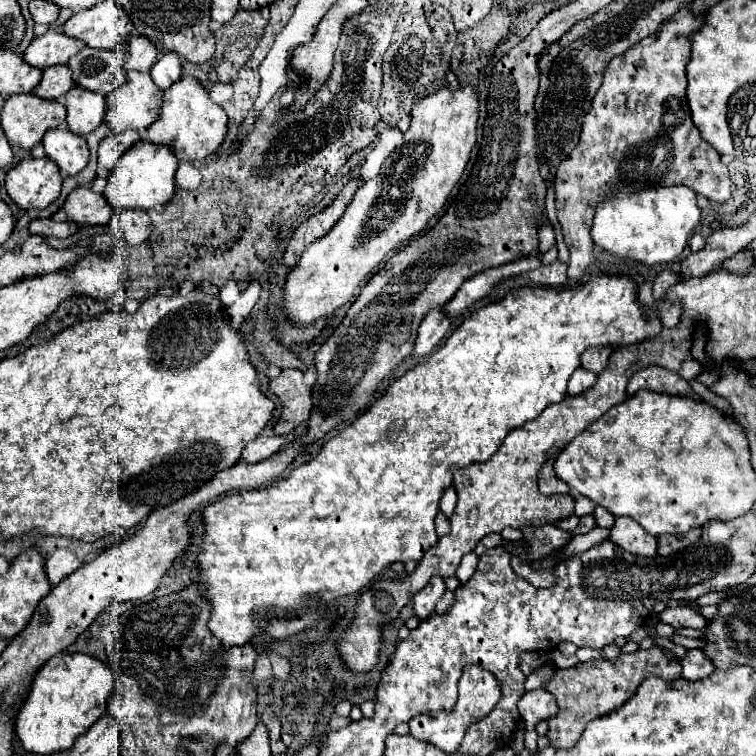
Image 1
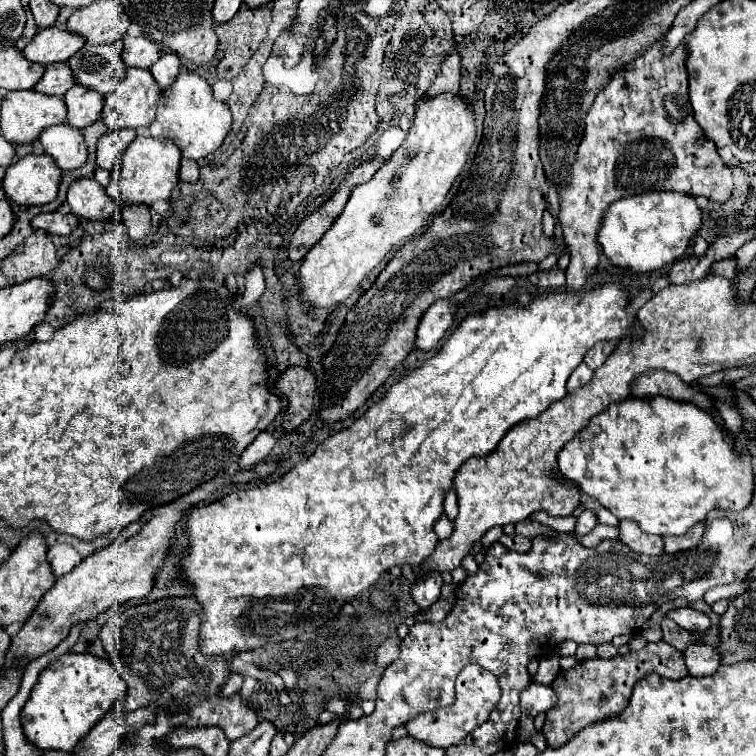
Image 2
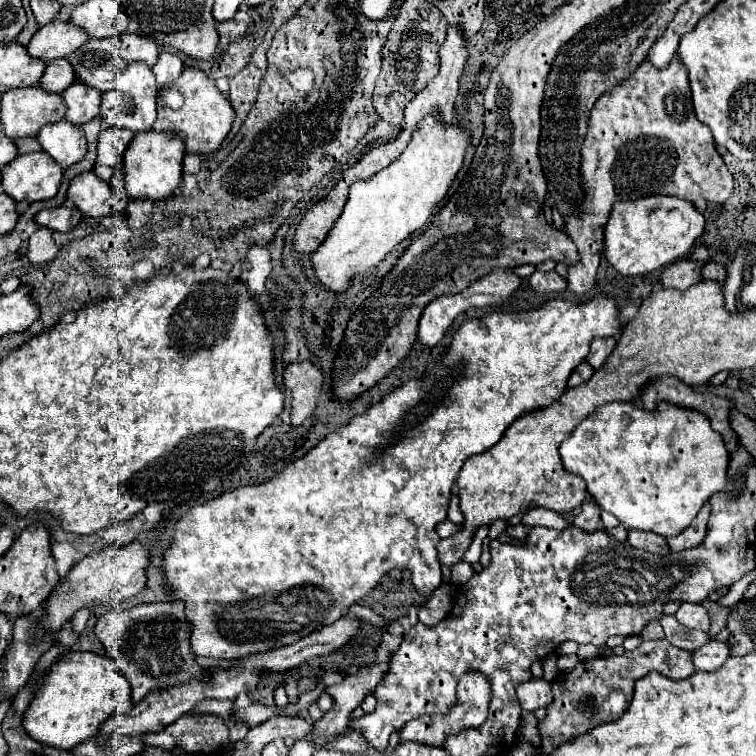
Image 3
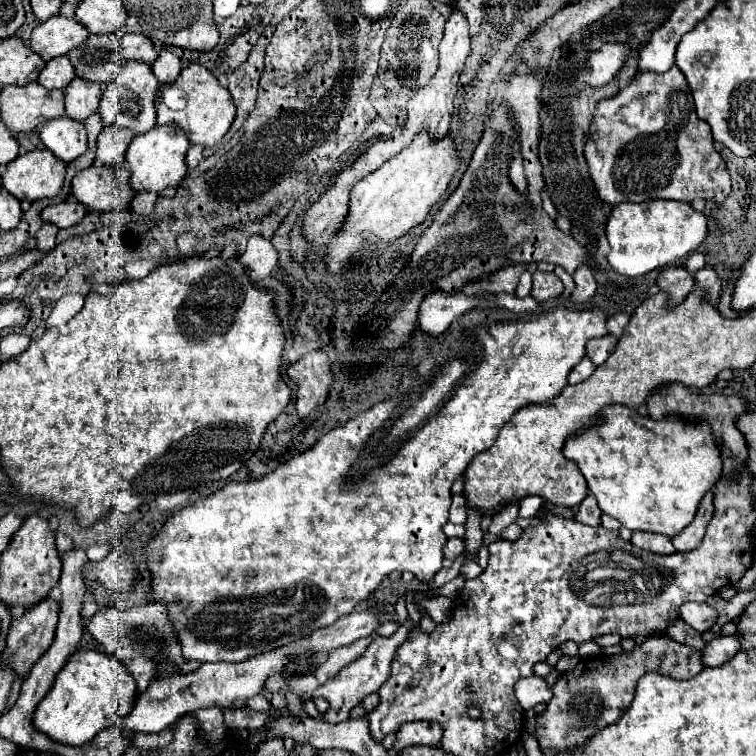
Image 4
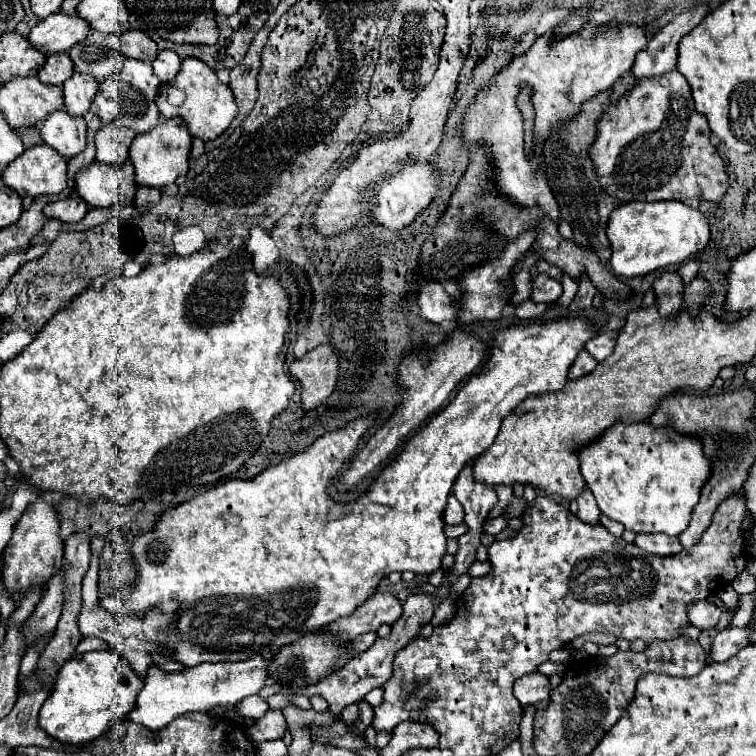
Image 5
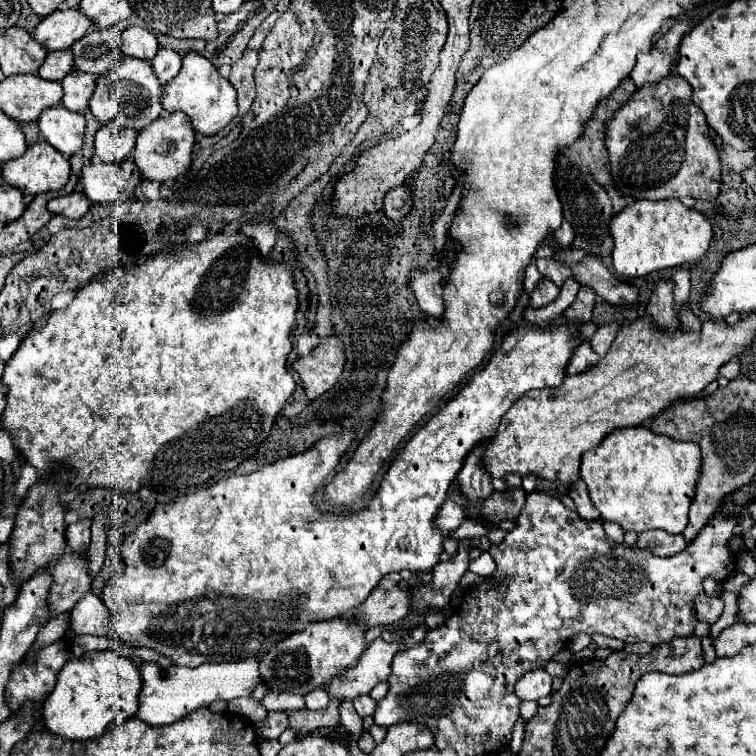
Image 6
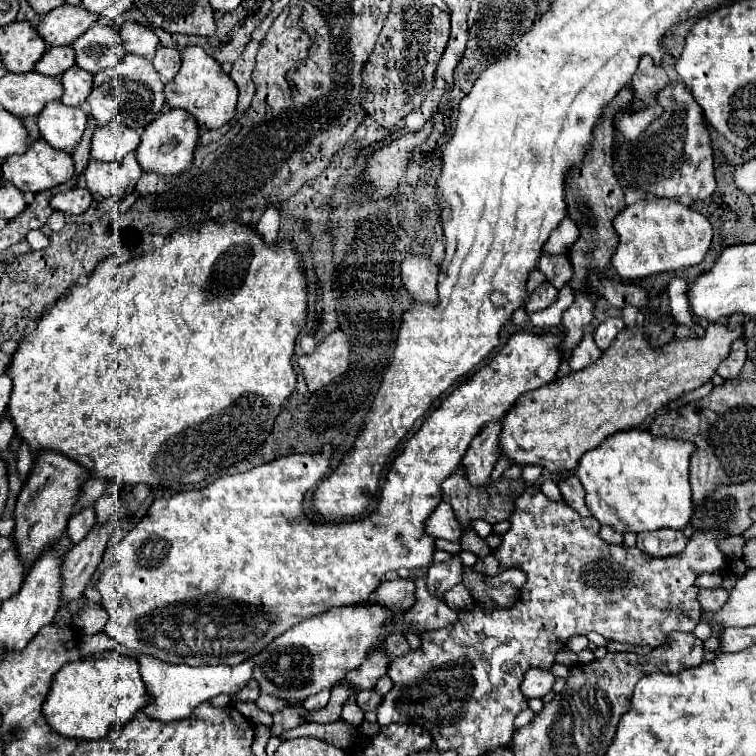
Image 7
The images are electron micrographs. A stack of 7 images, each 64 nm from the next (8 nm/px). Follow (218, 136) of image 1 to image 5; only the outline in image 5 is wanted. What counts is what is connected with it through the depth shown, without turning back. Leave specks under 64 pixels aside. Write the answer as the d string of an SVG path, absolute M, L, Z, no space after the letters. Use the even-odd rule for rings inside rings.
M196 58L182 60L182 68L180 68L178 76L174 78L172 84L162 88L160 96L156 98L156 106L158 106L162 118L166 118L166 120L168 118L182 118L190 130L190 136L200 138L204 142L218 138L230 126L230 122L236 118L236 102L234 102L232 90L218 80L214 70L210 70L202 60L196 60ZM170 86L184 92L186 98L184 98L182 106L172 106L168 102L168 88Z

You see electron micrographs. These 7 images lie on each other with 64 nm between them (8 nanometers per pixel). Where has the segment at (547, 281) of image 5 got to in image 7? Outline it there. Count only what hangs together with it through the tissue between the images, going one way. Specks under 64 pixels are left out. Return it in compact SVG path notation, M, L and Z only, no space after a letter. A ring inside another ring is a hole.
M542 282L528 298L526 302L526 312L532 314L536 310L542 310L542 308L548 308L554 300L558 298L558 290L550 284L550 282Z

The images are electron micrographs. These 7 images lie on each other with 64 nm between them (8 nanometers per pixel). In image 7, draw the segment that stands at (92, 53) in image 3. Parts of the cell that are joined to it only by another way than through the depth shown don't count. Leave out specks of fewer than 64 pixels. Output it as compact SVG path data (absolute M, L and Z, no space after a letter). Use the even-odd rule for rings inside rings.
M94 24L72 44L72 48L76 50L76 66L90 74L116 66L124 56L120 32L114 26L102 24Z

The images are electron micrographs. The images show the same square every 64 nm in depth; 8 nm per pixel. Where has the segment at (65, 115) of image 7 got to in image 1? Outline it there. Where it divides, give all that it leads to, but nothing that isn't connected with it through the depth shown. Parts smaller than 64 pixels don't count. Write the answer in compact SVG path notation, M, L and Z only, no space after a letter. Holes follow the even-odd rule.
M56 128L48 132L42 140L42 146L64 176L76 176L88 164L90 152L86 140L78 134L72 134L68 128Z

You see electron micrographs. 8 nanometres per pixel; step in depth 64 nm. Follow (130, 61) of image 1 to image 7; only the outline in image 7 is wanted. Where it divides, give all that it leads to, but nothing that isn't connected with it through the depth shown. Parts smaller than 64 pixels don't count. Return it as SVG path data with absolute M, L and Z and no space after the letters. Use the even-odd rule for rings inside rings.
M126 22L122 26L122 42L124 42L126 52L144 56L148 60L154 58L156 48L158 48L158 36L146 26L140 26L134 22Z

